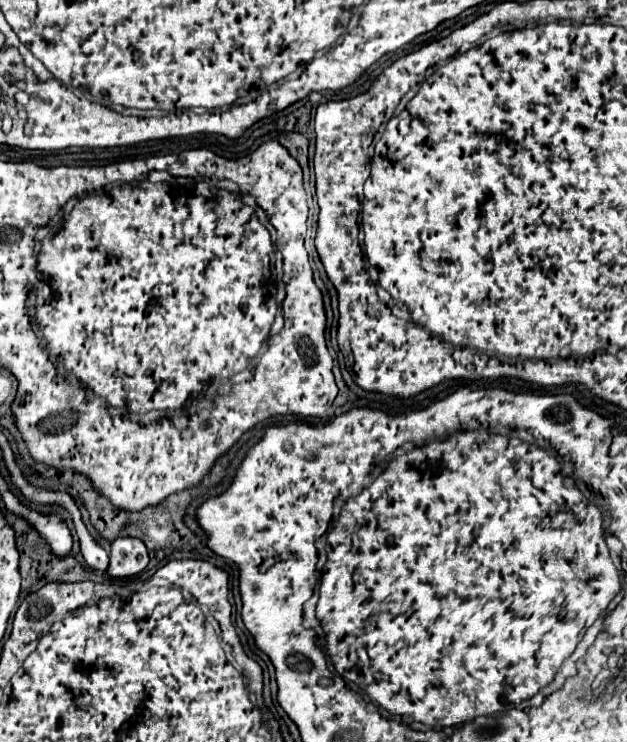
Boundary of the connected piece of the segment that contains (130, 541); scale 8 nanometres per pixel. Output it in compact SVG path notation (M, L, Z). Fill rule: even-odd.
M116 538L110 550L108 574L114 578L126 578L142 572L148 566L148 550L140 538Z

